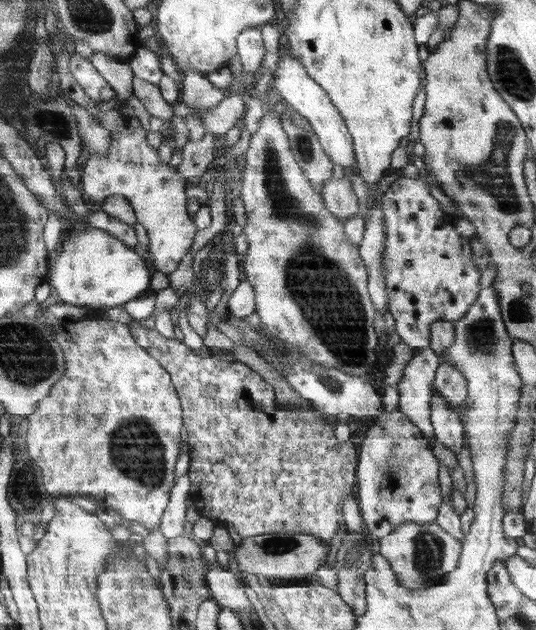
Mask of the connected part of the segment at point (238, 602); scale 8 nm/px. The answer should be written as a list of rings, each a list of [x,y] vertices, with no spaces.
[[[215,561],[213,564],[207,562],[208,572],[206,579],[212,592],[212,600],[219,603],[219,606],[227,607],[233,610],[243,610],[243,612],[254,612],[251,606],[249,596],[245,594],[245,586],[240,580],[238,574],[221,568],[219,563]]]

